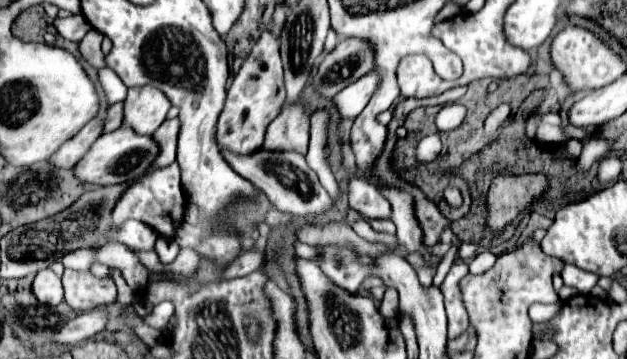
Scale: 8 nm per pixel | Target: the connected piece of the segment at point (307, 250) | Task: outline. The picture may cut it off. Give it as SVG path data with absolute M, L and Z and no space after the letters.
M303 242L296 243L295 252L300 257L315 261L319 260L318 250L315 247L312 247Z

